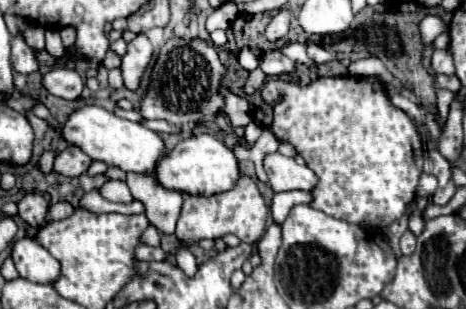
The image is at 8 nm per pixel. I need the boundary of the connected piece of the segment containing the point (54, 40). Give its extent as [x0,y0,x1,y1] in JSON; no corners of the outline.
[45,29,65,57]

